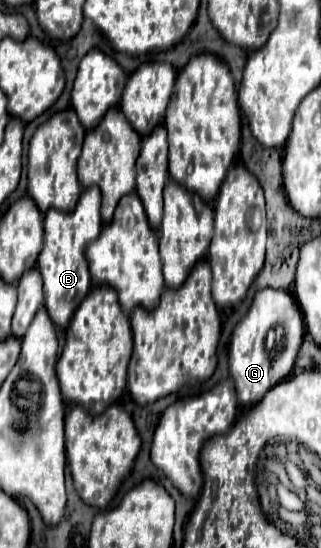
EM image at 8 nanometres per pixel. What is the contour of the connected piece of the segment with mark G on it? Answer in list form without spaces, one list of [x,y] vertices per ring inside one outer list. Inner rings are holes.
[[[265,288],[255,294],[247,316],[235,326],[231,344],[229,344],[229,374],[233,378],[241,406],[255,406],[275,384],[283,382],[291,374],[297,360],[297,352],[303,342],[303,334],[305,334],[305,328],[303,328],[301,308],[289,296],[289,292]],[[277,326],[283,326],[285,330],[283,350],[277,352],[275,358],[269,358],[269,352],[265,348],[265,336],[271,328],[277,328]]]

